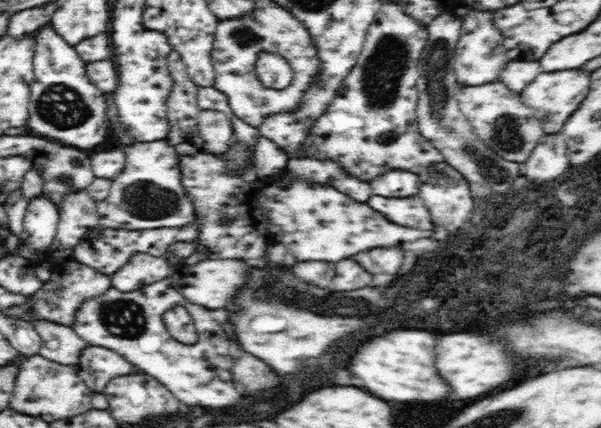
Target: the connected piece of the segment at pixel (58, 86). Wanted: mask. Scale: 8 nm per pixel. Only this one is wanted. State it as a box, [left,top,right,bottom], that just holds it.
[26,23,109,148]

